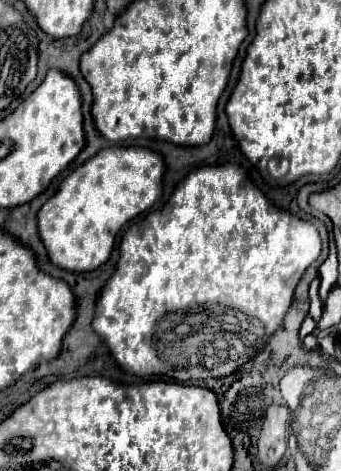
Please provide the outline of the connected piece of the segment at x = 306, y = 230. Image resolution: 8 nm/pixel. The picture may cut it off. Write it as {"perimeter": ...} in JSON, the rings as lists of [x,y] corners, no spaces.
{"perimeter":[[[236,164],[204,166],[204,168],[192,171],[188,178],[184,178],[172,192],[170,200],[160,210],[150,212],[142,222],[132,224],[124,232],[122,242],[120,242],[120,260],[116,264],[116,272],[108,278],[108,282],[104,284],[102,292],[100,292],[92,328],[106,342],[116,364],[128,374],[134,374],[134,376],[160,374],[160,376],[176,378],[180,382],[228,376],[234,370],[238,370],[240,366],[244,366],[248,360],[252,360],[260,352],[260,348],[268,342],[268,338],[278,330],[278,326],[282,324],[282,320],[292,304],[292,294],[294,294],[296,284],[300,282],[306,268],[318,256],[320,256],[320,236],[318,236],[318,230],[314,224],[304,222],[298,216],[288,214],[288,212],[276,208],[274,204],[270,204],[266,200],[266,196],[248,180],[246,172],[240,166],[236,166]]]}

